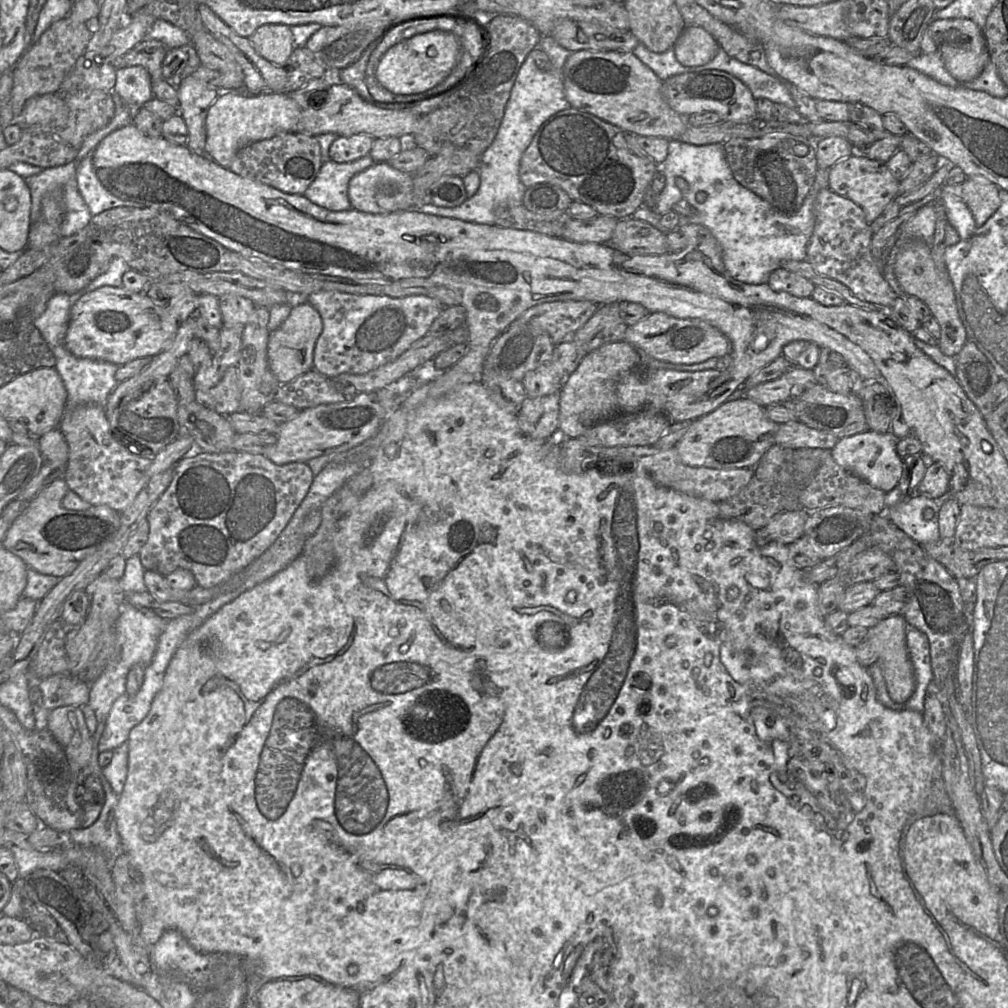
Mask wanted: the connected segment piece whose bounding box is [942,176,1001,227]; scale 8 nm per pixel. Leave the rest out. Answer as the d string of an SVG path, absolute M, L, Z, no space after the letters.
M983 176L967 178L959 186L944 185L942 191L954 194L968 206L977 227L982 226L1000 206L1000 189Z

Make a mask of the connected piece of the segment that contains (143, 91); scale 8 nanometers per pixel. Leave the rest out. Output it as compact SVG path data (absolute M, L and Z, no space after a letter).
M142 66L118 68L113 93L129 107L139 109L153 98L151 76Z

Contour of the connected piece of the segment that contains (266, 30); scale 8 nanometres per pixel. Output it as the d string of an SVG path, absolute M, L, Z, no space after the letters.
M265 24L248 37L260 56L277 66L286 65L293 49L291 28L285 24Z

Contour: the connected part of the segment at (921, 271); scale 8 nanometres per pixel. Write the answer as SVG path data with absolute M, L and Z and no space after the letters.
M920 239L906 243L895 255L894 274L905 296L924 302L937 320L941 336L937 346L946 356L956 356L967 342L966 331L958 314L953 283L946 269L939 271L931 255L931 244Z

